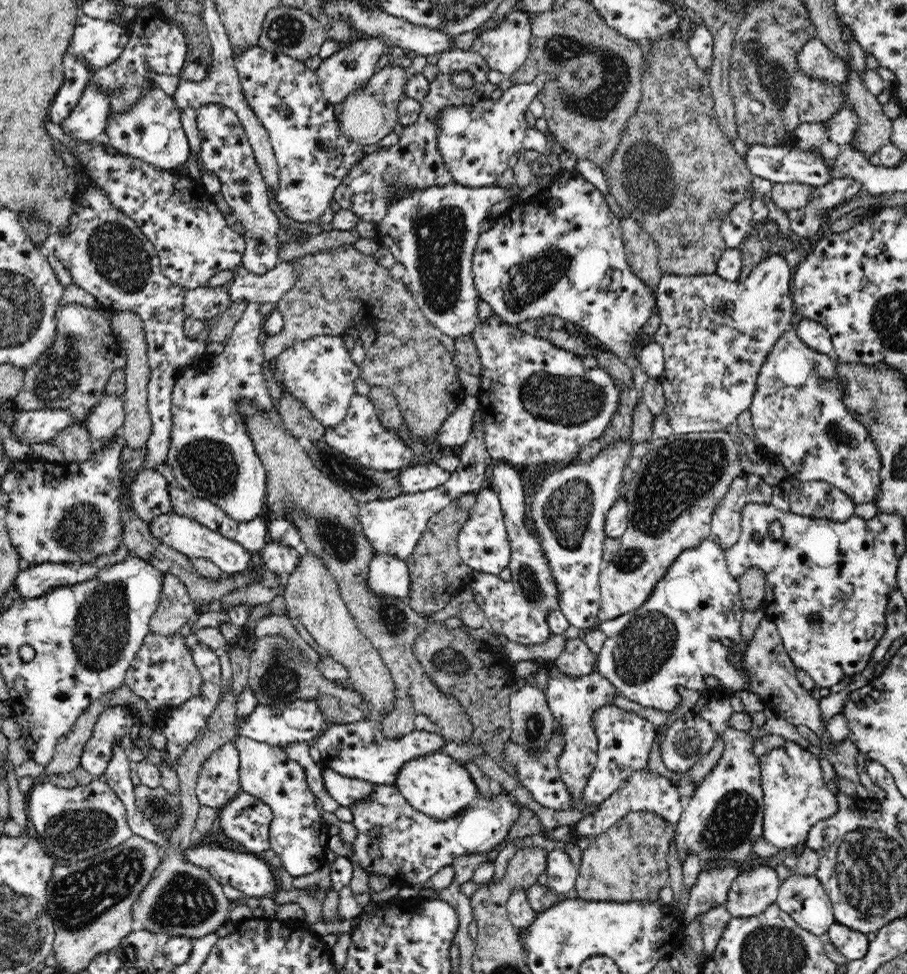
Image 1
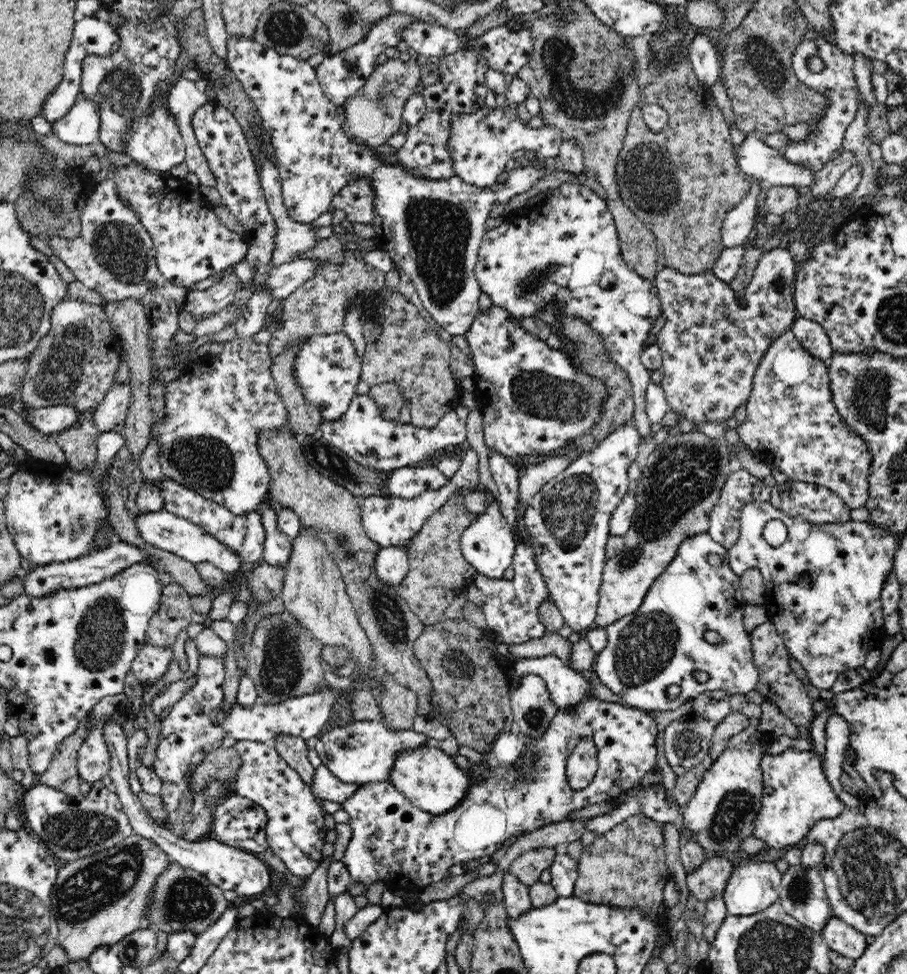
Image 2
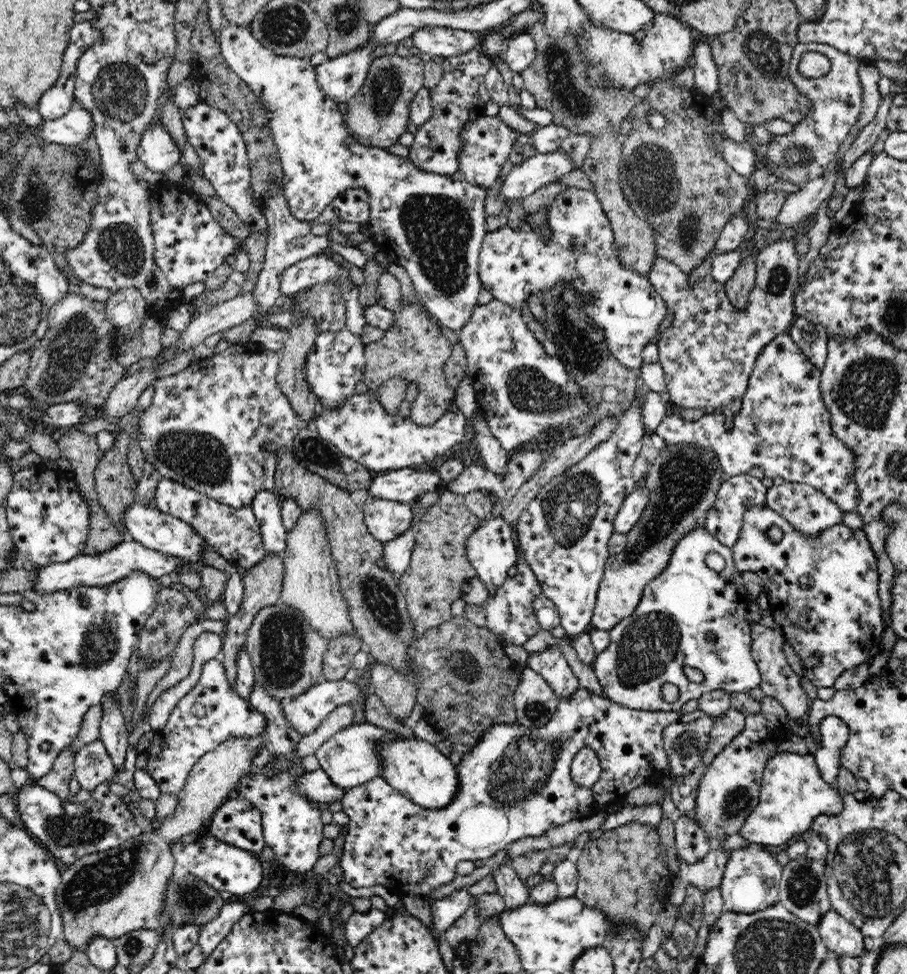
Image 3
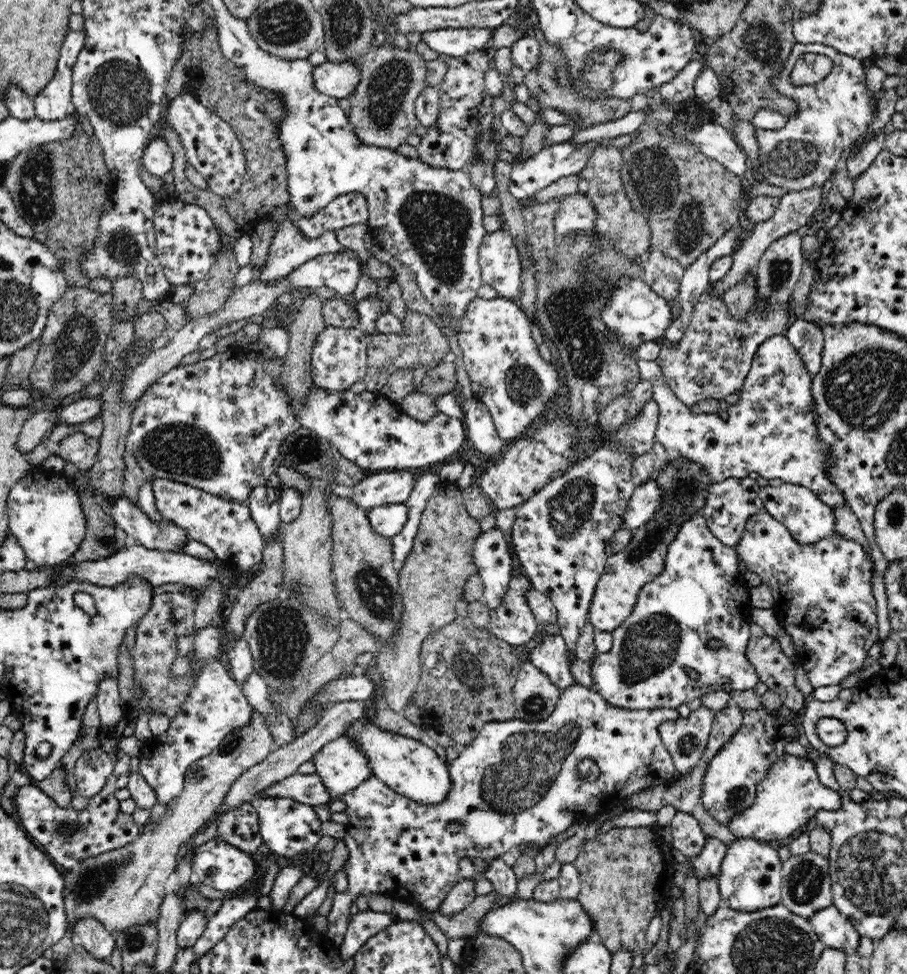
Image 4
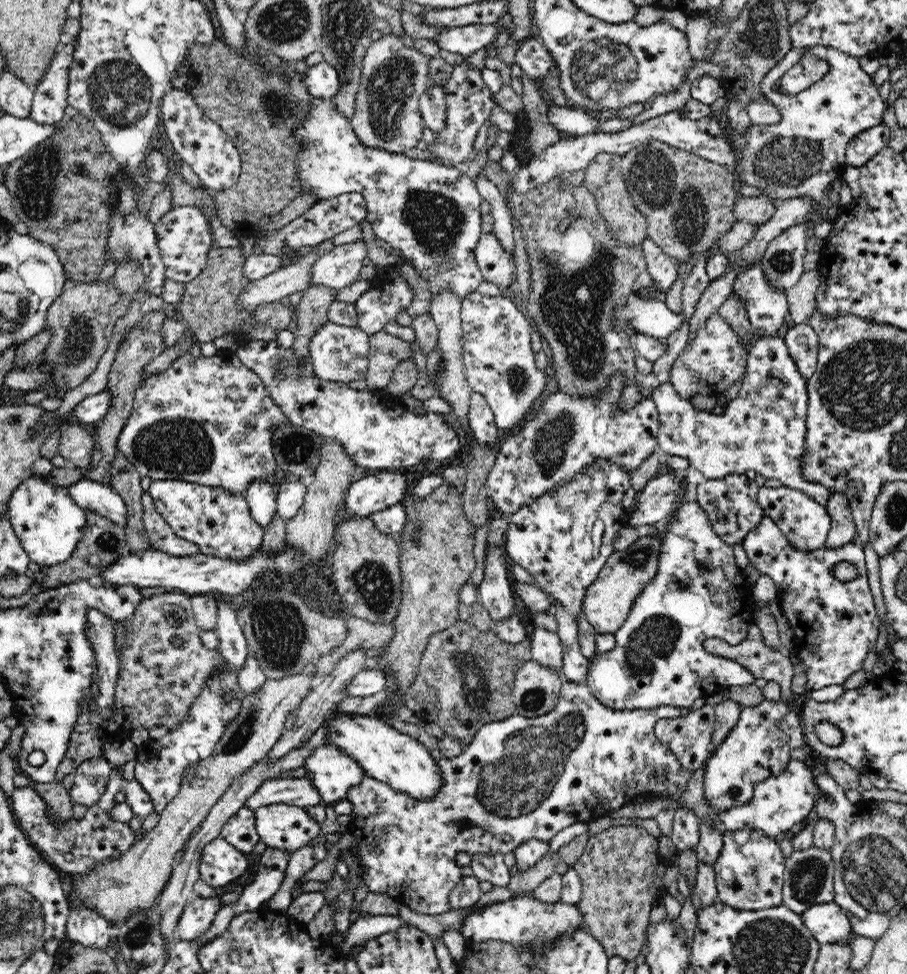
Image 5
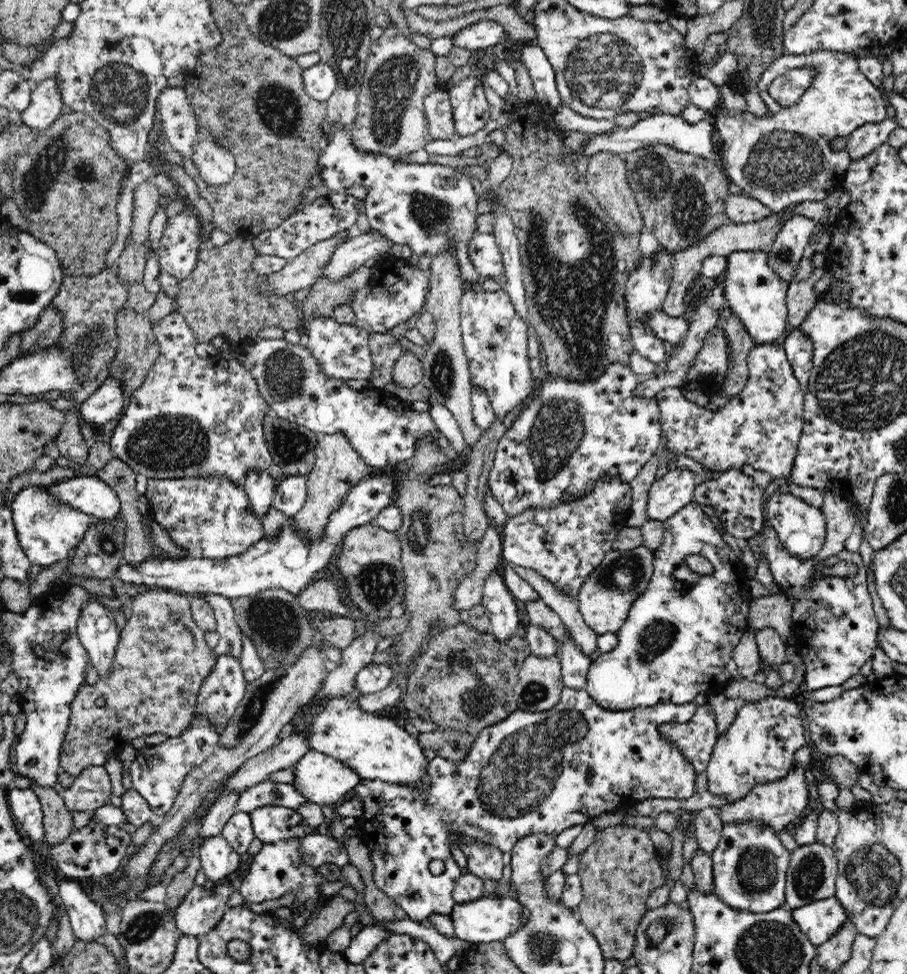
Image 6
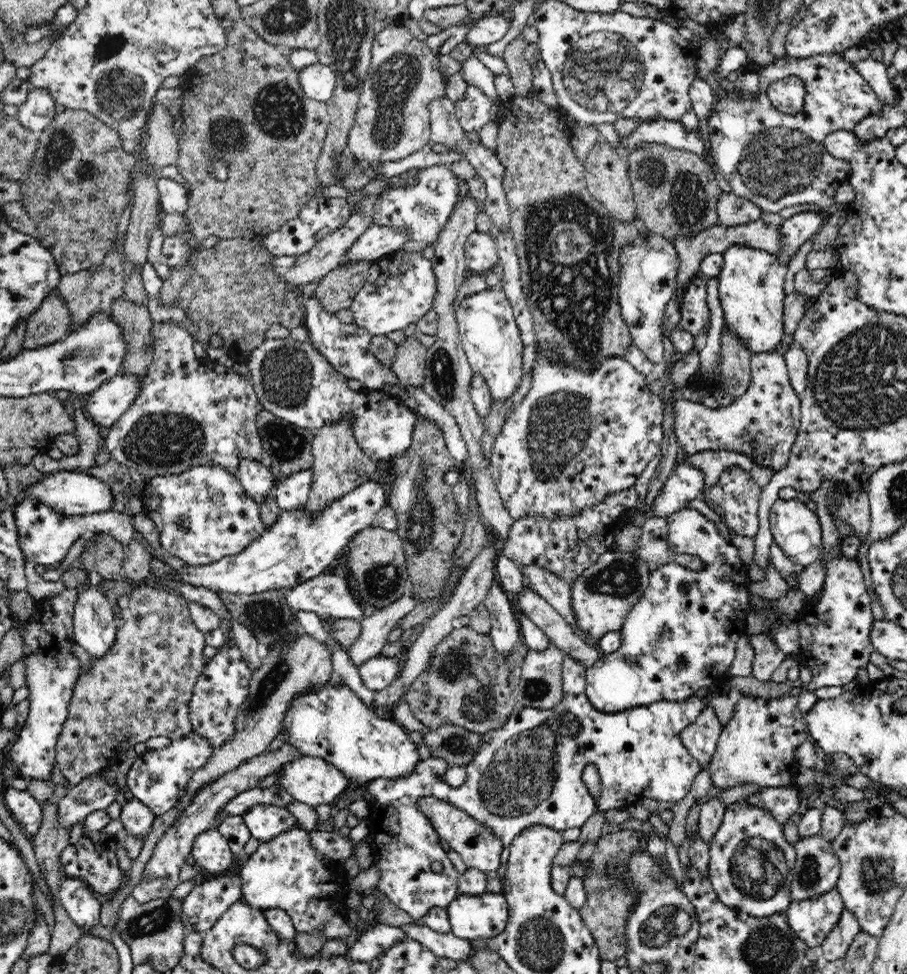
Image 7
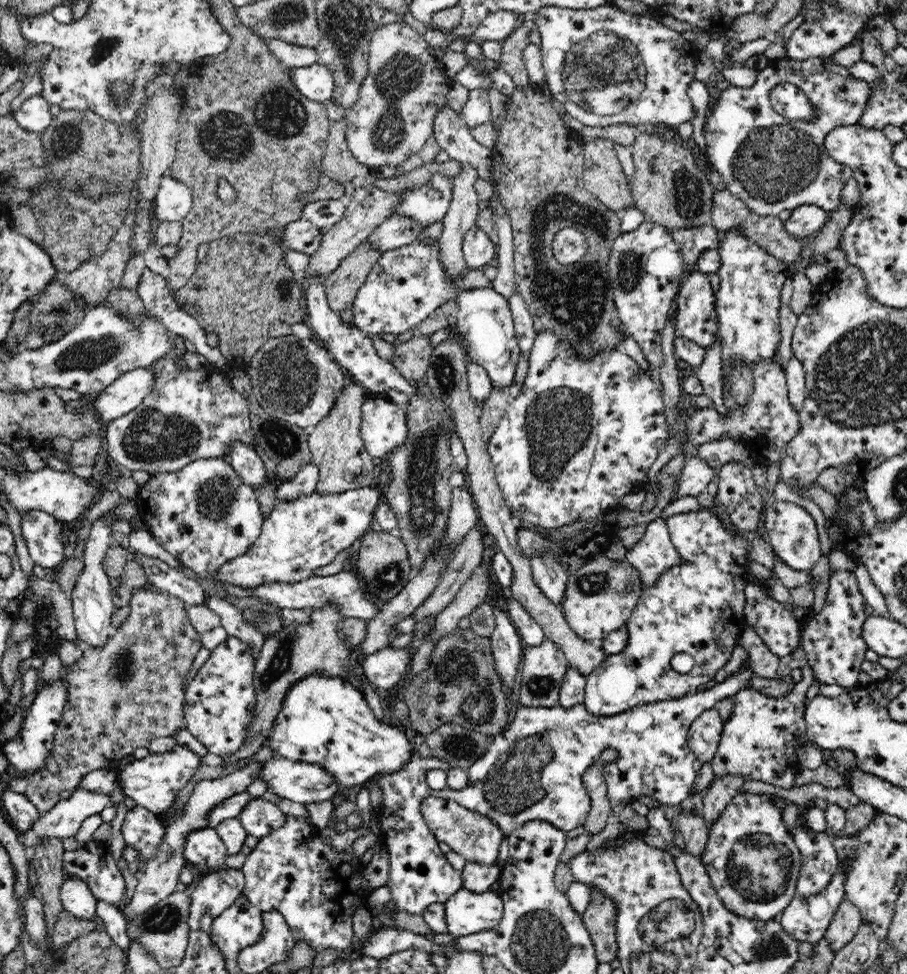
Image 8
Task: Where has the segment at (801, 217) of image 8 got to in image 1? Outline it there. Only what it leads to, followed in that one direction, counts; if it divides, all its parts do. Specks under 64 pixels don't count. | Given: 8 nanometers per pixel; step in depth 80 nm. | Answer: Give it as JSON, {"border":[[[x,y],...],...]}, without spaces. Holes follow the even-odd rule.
{"border":[[[769,249],[743,283],[723,279],[718,273],[660,275],[655,294],[656,313],[660,315],[661,324],[654,342],[660,344],[664,352],[664,368],[658,380],[665,392],[665,413],[674,433],[718,432],[734,424],[738,414],[750,408],[760,368],[792,322],[795,306],[790,282],[793,271],[784,255]]]}

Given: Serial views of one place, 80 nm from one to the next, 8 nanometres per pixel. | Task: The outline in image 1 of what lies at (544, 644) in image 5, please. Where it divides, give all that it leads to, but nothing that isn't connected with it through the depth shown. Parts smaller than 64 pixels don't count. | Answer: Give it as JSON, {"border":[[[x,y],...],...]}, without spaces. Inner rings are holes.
{"border":[[[536,659],[524,660],[512,664],[512,674],[519,678],[528,678],[532,674],[544,669],[548,673],[547,696],[548,705],[554,715],[556,727],[561,728],[565,747],[559,758],[559,769],[562,780],[571,794],[573,806],[582,808],[582,792],[586,788],[590,775],[594,772],[597,763],[598,741],[592,729],[592,716],[594,710],[602,705],[612,705],[614,698],[617,696],[616,688],[610,685],[609,680],[600,675],[597,670],[586,676],[568,676],[562,674],[555,666],[554,660]]]}

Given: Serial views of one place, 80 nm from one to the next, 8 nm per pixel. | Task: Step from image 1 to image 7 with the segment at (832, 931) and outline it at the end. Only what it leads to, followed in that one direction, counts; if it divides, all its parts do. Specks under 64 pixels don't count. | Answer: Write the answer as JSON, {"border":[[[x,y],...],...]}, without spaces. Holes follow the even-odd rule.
{"border":[[[832,888],[816,899],[791,900],[785,910],[786,923],[807,946],[820,946],[844,908],[842,895]]]}

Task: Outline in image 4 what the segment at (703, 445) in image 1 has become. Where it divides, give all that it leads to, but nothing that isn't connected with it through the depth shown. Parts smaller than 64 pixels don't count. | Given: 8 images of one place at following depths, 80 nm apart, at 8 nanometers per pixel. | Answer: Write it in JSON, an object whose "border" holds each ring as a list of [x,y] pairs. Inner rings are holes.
{"border":[[[671,454],[675,456],[675,461],[667,465],[660,464],[652,476],[663,490],[661,509],[650,522],[633,530],[633,539],[626,545],[626,549],[620,553],[612,553],[596,586],[587,621],[596,632],[612,632],[630,617],[642,588],[664,571],[668,544],[678,534],[682,522],[694,512],[701,512],[704,506],[708,494],[706,488],[713,480],[694,461],[680,454]]]}

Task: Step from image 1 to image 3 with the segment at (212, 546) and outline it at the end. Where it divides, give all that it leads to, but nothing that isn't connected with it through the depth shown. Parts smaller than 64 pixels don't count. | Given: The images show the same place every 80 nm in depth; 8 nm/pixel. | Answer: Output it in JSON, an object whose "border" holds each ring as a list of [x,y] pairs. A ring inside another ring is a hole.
{"border":[[[138,502],[128,504],[128,508],[122,514],[124,532],[127,540],[139,542],[149,550],[186,559],[192,564],[200,564],[201,551],[208,547],[208,543],[188,525],[188,523],[166,515],[154,507],[145,507]]]}

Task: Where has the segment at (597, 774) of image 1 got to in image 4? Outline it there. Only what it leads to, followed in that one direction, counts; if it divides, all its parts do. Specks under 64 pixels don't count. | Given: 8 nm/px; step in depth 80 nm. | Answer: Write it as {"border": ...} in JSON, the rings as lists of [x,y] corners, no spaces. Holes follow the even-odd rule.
{"border":[[[577,681],[572,687],[562,689],[560,692],[560,699],[556,704],[556,708],[550,713],[548,718],[540,720],[540,722],[526,722],[521,718],[510,718],[510,720],[490,721],[486,722],[476,738],[470,742],[469,745],[461,747],[458,756],[454,760],[447,760],[448,773],[450,773],[450,781],[452,786],[446,794],[446,798],[438,804],[422,804],[392,790],[386,786],[385,782],[372,776],[366,778],[360,786],[353,788],[342,796],[342,801],[345,803],[346,814],[349,816],[350,822],[345,824],[346,834],[343,837],[346,846],[349,850],[349,858],[345,863],[344,870],[348,874],[348,888],[345,891],[337,892],[334,895],[333,905],[331,911],[327,915],[328,928],[326,934],[329,936],[331,942],[336,948],[342,944],[345,932],[350,922],[350,914],[355,911],[356,898],[361,893],[381,893],[394,898],[394,900],[401,900],[412,904],[414,907],[426,910],[429,912],[436,912],[440,910],[442,901],[446,895],[454,888],[454,885],[460,881],[458,876],[458,866],[462,858],[481,858],[484,860],[496,859],[505,852],[515,851],[516,847],[522,843],[537,843],[538,845],[549,844],[558,834],[564,832],[571,824],[576,823],[590,823],[594,817],[600,813],[608,813],[617,806],[624,805],[626,800],[633,794],[640,792],[647,788],[656,788],[660,784],[669,785],[674,784],[682,776],[679,770],[675,767],[672,755],[669,750],[664,746],[658,734],[660,722],[666,720],[676,720],[678,712],[675,708],[654,708],[652,710],[630,710],[627,708],[618,708],[610,705],[602,696],[599,696],[590,687],[582,686]],[[584,759],[592,759],[598,765],[598,778],[596,780],[588,780],[585,776],[579,775],[579,764]]]}

